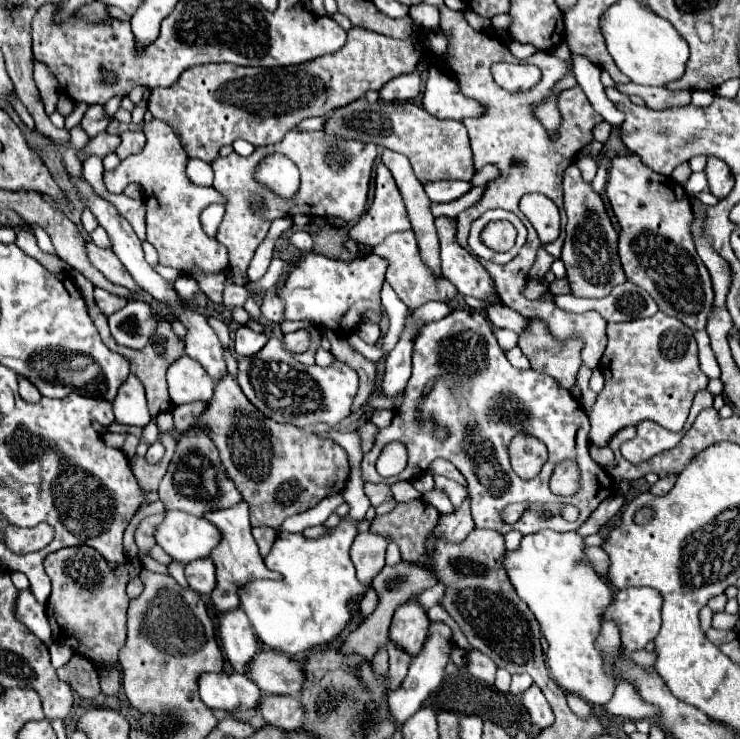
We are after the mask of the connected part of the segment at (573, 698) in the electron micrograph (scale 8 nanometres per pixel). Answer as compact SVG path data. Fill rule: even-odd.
M566 693L566 700L570 709L580 718L585 719L592 713L589 703L572 693Z

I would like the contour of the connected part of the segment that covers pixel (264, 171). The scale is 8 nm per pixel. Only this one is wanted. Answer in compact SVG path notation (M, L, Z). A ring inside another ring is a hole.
M272 153L258 163L258 181L282 199L294 197L300 189L298 167L282 153Z

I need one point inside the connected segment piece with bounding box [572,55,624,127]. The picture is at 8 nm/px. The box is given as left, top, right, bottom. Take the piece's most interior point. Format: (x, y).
(587, 74)

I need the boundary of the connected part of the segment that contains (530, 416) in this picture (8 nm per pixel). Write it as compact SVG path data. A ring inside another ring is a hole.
M454 309L450 315L446 315L444 319L436 321L436 323L428 323L422 327L422 331L418 333L418 337L414 339L414 357L412 357L412 377L406 385L406 399L402 403L402 407L398 409L398 413L394 415L394 421L390 427L380 429L378 437L376 437L376 445L370 453L364 455L362 459L362 477L364 481L372 481L372 483L396 483L396 481L412 481L416 475L424 473L428 469L428 465L436 459L436 457L444 457L448 461L454 463L454 467L466 477L468 481L468 489L472 495L472 517L476 527L482 529L494 529L502 535L506 535L512 529L518 529L522 535L536 533L540 529L552 527L554 531L576 531L578 527L584 525L584 521L592 515L592 511L610 495L614 495L614 481L612 477L590 457L588 453L588 415L584 413L584 409L580 407L580 403L576 403L576 399L572 397L570 391L566 391L564 387L560 387L560 383L552 377L548 377L546 373L538 373L534 369L530 371L520 371L516 367L510 365L510 361L506 359L504 351L500 349L492 329L490 329L490 321L486 319L486 315L478 313L478 311L464 311L464 309ZM472 331L478 339L478 347L452 347L452 345L442 345L442 341L456 341L462 337L462 333ZM434 379L434 389L424 397L422 389L424 385ZM434 425L442 425L450 431L450 437L444 441L438 441L432 433ZM518 431L530 433L532 437L540 439L546 449L548 449L548 463L542 467L540 475L534 477L532 481L524 481L520 479L510 463L508 463L508 443L512 439L512 435L516 435ZM392 441L400 441L406 445L408 449L408 465L406 469L398 475L398 477L390 477L384 479L378 475L376 471L376 459L382 453L382 449L392 443ZM562 457L574 457L578 459L578 467L582 473L582 489L578 491L578 495L574 495L574 499L552 499L552 491L548 487L550 475L552 475L552 463L562 461ZM526 501L528 507L522 513L522 517L518 519L518 523L514 525L506 525L500 519L500 511L510 505L510 503L522 503ZM570 503L576 505L580 509L580 517L578 523L568 523L562 519L562 505ZM542 509L550 509L554 515L554 519L550 519L548 523L542 523L540 519L540 511Z

